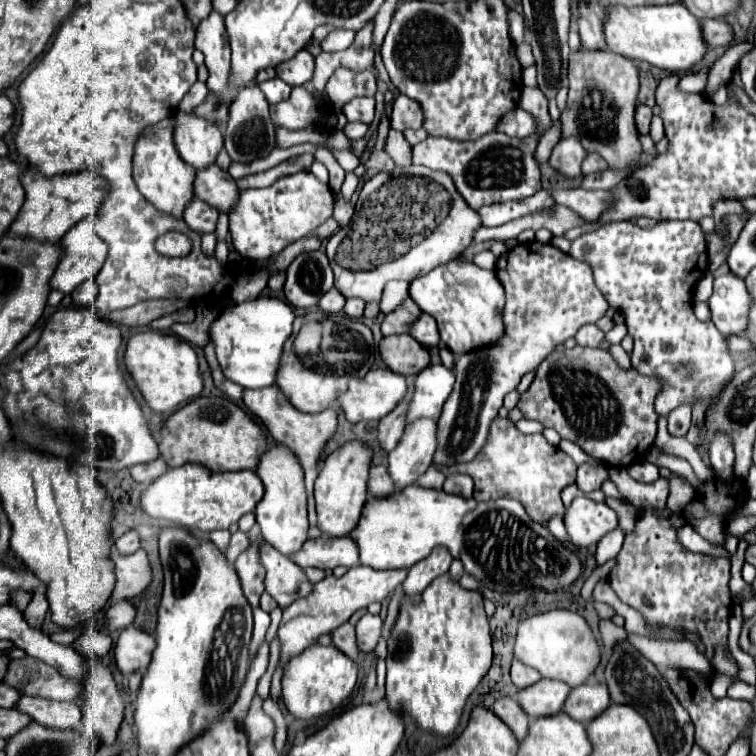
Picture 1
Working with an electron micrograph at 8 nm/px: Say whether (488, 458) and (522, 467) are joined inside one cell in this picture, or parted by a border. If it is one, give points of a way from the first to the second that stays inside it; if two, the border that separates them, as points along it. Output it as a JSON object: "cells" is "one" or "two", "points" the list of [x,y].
{"cells":"one","points":[[505,459]]}

